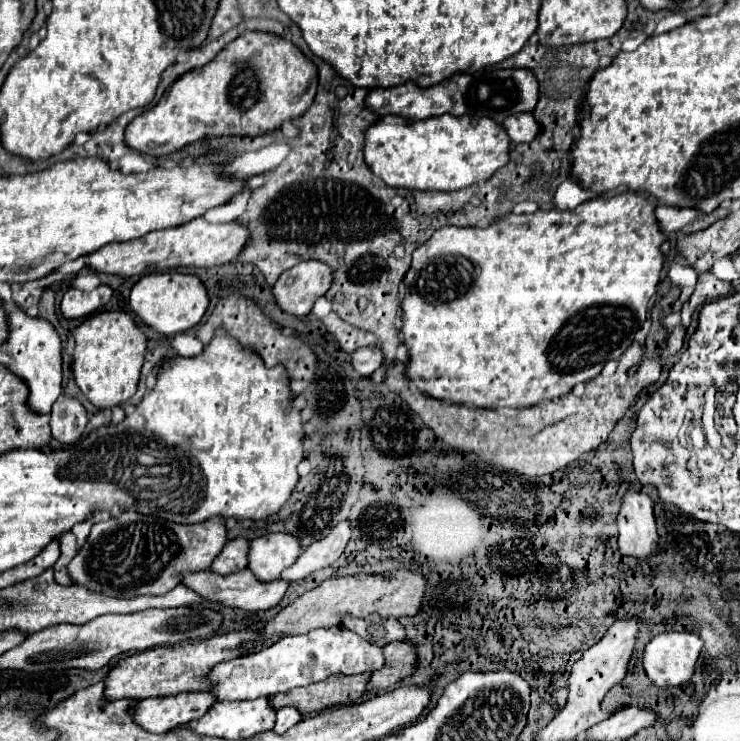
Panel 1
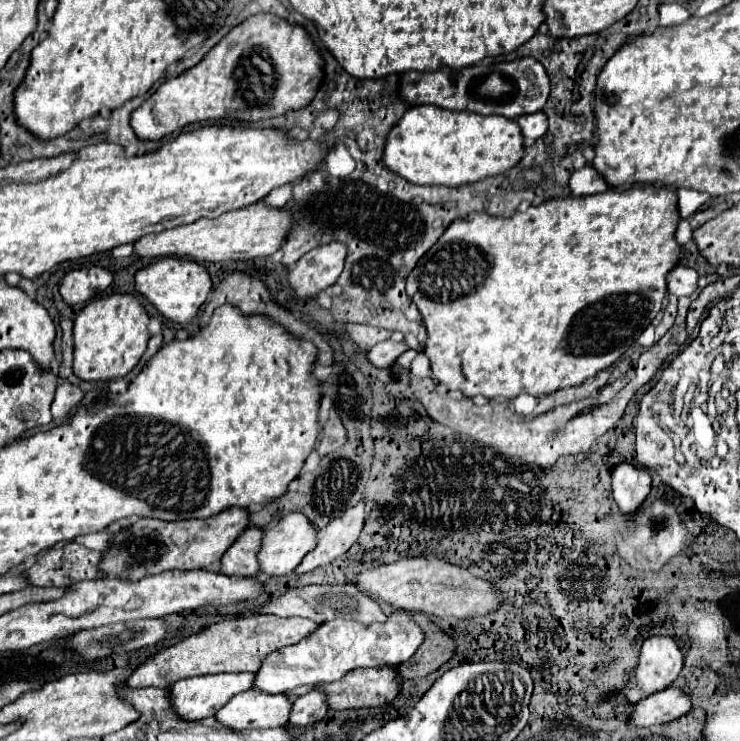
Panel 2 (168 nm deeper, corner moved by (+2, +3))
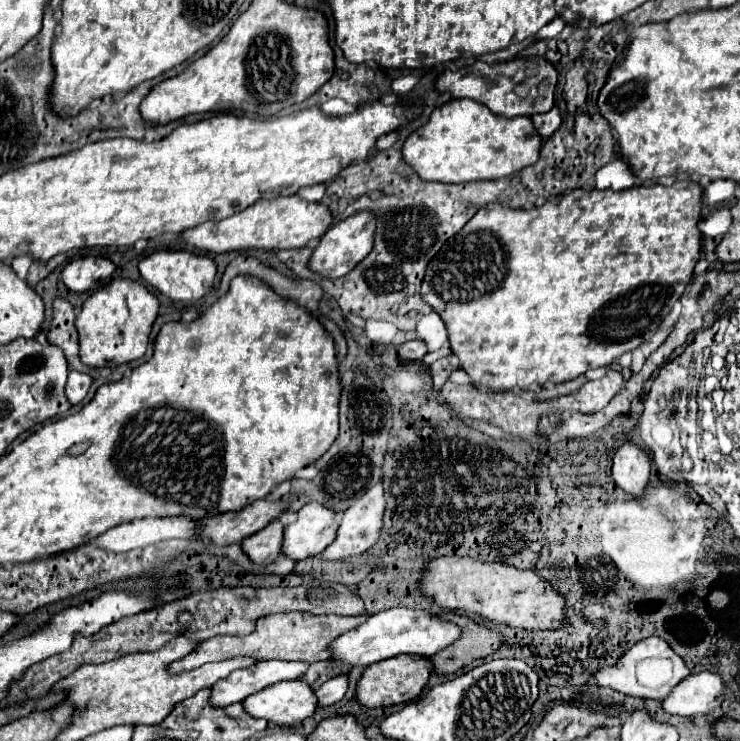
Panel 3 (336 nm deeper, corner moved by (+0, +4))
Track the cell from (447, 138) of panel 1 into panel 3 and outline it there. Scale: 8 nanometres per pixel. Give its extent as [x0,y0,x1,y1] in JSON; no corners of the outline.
[403,98,543,184]

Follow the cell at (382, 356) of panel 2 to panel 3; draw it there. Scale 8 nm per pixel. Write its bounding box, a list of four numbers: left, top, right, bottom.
[397,340,427,360]

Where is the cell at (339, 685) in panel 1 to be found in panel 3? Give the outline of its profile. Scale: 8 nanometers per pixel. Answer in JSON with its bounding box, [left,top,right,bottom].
[357,654,433,708]

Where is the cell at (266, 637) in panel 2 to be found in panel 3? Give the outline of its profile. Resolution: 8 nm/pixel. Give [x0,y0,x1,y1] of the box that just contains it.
[169,614,369,672]

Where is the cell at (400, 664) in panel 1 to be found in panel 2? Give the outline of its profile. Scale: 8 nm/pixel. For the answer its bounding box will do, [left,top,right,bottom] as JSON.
[397,613,455,679]

